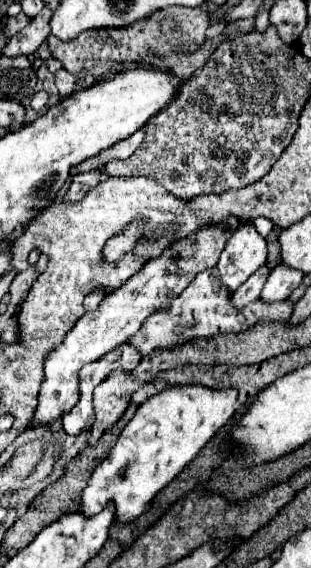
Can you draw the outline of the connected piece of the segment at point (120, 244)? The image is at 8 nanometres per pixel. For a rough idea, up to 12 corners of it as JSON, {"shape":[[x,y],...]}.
{"shape":[[132,222],[130,230],[108,240],[104,260],[114,262],[120,254],[132,250],[140,236],[140,222]]}

